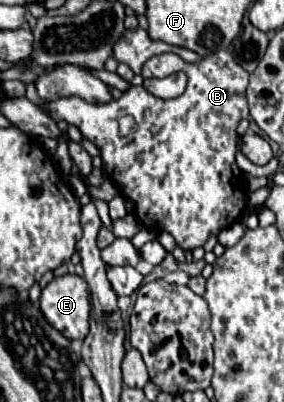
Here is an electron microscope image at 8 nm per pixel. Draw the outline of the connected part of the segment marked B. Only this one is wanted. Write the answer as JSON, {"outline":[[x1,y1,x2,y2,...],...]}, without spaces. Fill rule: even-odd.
{"outline":[[214,52,200,64,190,64,188,88,182,96,172,100,160,100,152,96,144,86,132,86,120,100,110,104,90,104,78,96,68,96,44,102,42,106,54,122,66,120,68,124,74,124,84,138,92,140,100,148,104,172,120,188,122,196,134,202,134,212,142,226,154,232,166,230,174,236,178,246,184,250,194,250,196,246,202,246,208,236,218,234,226,226,240,220,246,208,242,172,240,168,238,174,232,170,234,154,240,148,236,126,242,118,248,118,248,102,244,94,246,86,248,72,242,70,234,58,230,58,230,52],[124,116,132,116,136,122,136,128,128,136,120,136,118,132,118,120]]}

